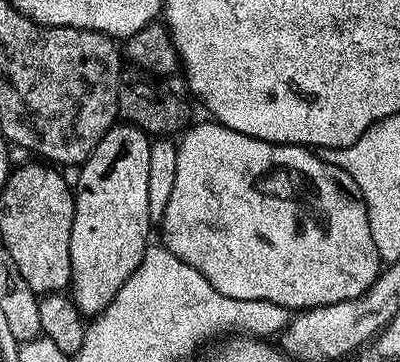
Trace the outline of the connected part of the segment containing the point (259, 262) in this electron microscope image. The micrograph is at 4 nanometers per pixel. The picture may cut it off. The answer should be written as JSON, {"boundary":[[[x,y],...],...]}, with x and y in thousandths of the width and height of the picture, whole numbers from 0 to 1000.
{"boundary":[[[538,337],[518,340],[483,340],[448,378],[430,522],[420,555],[410,564],[410,599],[395,613],[395,630],[410,649],[408,682],[420,685],[425,702],[435,702],[455,724],[465,724],[465,735],[485,735],[485,746],[495,746],[495,757],[505,757],[505,768],[515,768],[515,779],[525,779],[525,790],[545,801],[545,812],[565,812],[565,823],[653,829],[685,834],[723,856],[768,856],[800,851],[808,840],[893,829],[898,818],[908,818],[950,760],[955,721],[945,702],[945,680],[935,680],[935,657],[925,649],[925,602],[885,492],[875,492],[865,470],[855,470],[840,453],[823,453],[808,428],[758,398],[688,398],[615,370],[595,370],[595,359],[575,359]]]}

